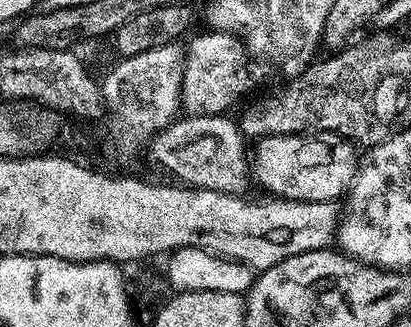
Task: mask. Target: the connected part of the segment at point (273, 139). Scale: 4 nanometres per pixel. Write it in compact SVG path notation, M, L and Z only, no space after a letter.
M264 135L252 151L252 179L271 196L309 203L334 203L345 196L359 156L355 144L339 135Z

